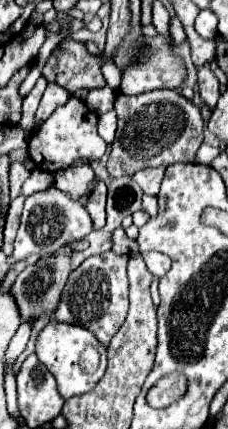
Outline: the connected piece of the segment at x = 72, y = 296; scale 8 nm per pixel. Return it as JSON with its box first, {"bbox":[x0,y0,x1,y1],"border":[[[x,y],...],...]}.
{"bbox":[53,251,129,345],"border":[[[107,251],[101,255],[87,257],[71,275],[61,293],[57,311],[53,313],[59,323],[75,323],[89,329],[101,345],[109,345],[111,337],[119,331],[129,309],[129,277],[127,277],[129,255],[117,255]]]}

